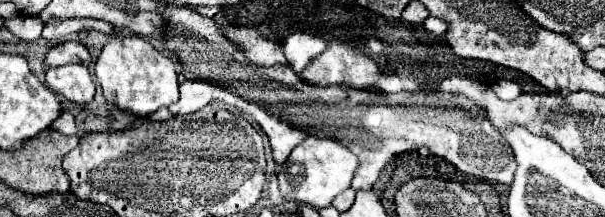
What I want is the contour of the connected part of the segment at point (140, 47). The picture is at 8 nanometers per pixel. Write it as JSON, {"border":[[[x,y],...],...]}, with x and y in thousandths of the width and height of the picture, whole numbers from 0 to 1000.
{"border":[[[230,171],[183,180],[170,217],[157,290],[157,346],[177,475],[187,475],[203,512],[220,521],[223,539],[243,539],[256,521],[263,493],[286,484],[296,465],[289,290],[279,263],[273,263],[266,235],[260,235],[250,198]]]}

